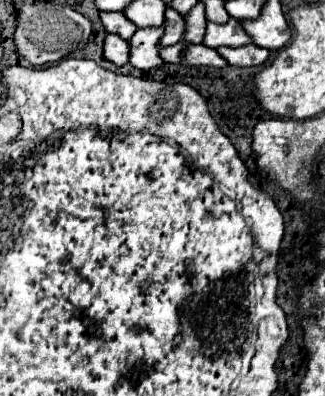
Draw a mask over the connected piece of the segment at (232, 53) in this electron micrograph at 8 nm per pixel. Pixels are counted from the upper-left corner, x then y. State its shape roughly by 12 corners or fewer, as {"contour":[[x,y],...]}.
{"contour":[[256,44],[222,46],[218,54],[232,66],[260,66],[270,56]]}

